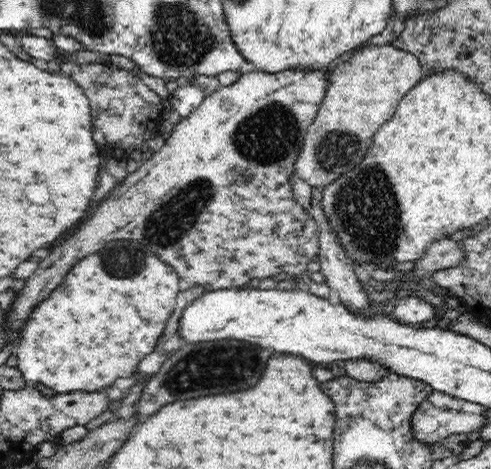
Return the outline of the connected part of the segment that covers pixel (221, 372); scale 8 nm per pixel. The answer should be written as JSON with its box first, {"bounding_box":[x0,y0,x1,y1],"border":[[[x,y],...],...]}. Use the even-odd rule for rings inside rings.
{"bounding_box":[135,340,272,416],"border":[[[239,340],[185,344],[161,364],[157,373],[148,378],[149,381],[143,387],[141,399],[135,411],[137,415],[151,416],[155,415],[165,403],[173,403],[179,399],[195,399],[203,395],[245,391],[261,379],[265,363],[268,363],[267,359],[272,357],[272,352],[272,350]],[[195,387],[203,387],[203,389],[195,389]]]}

